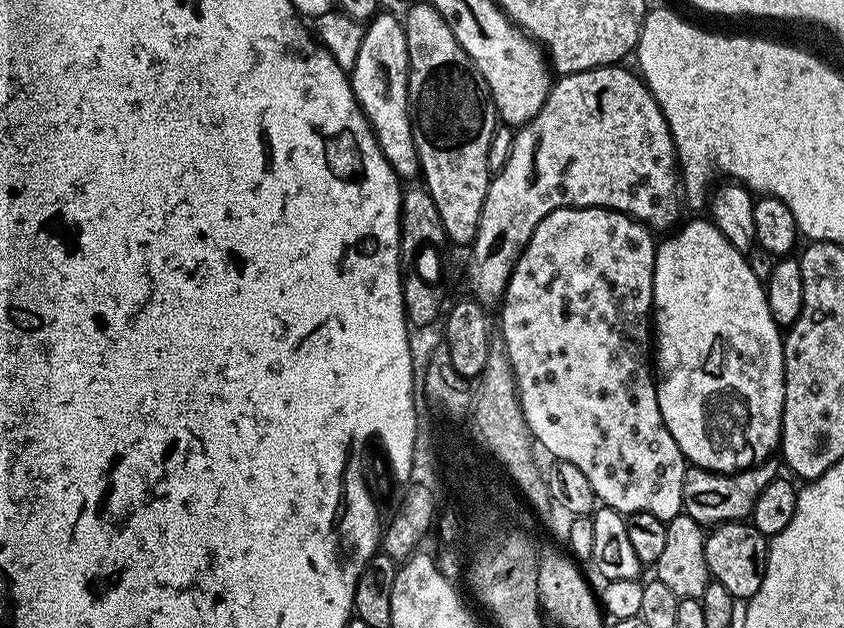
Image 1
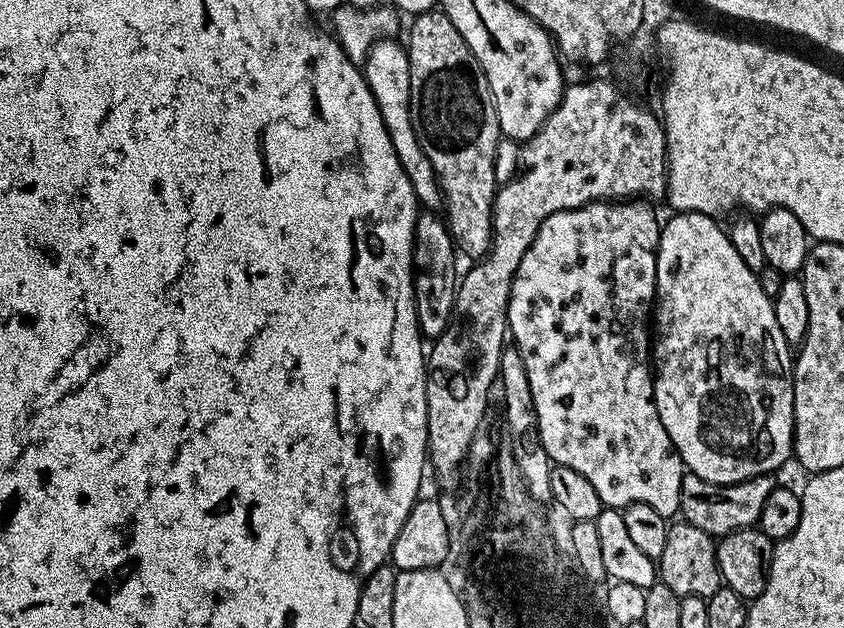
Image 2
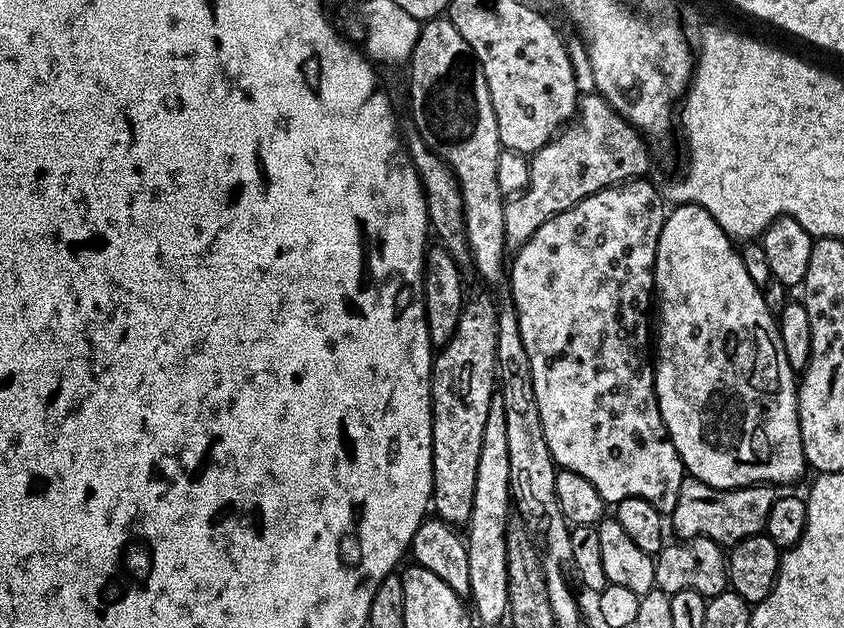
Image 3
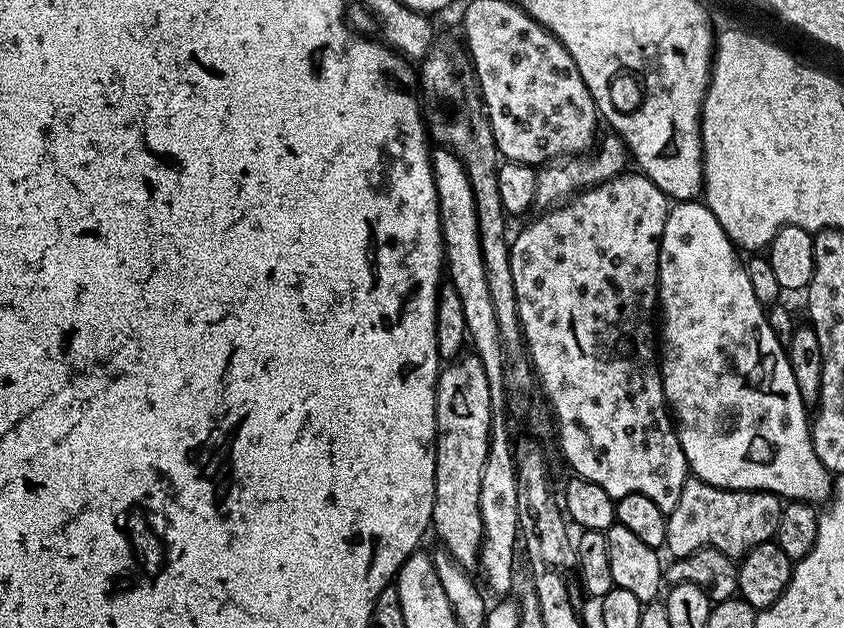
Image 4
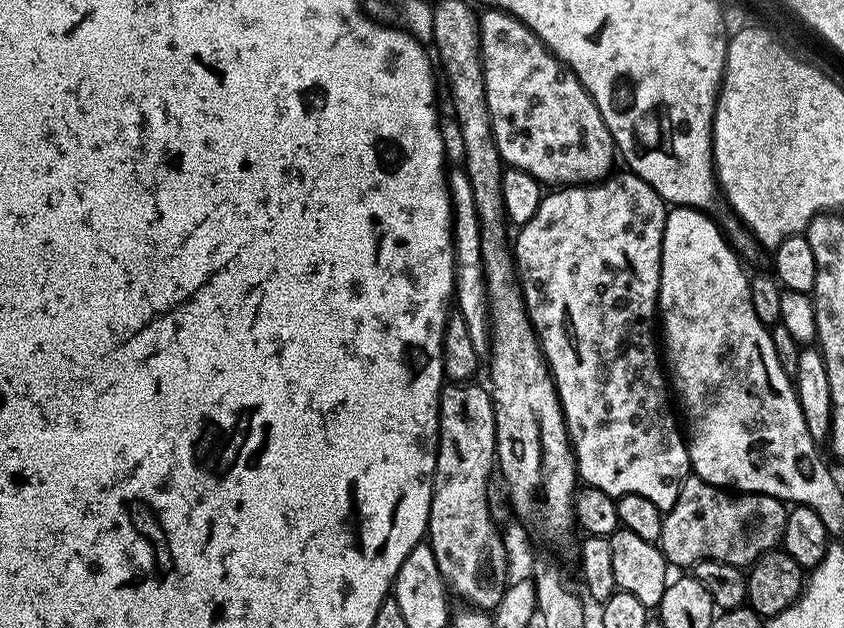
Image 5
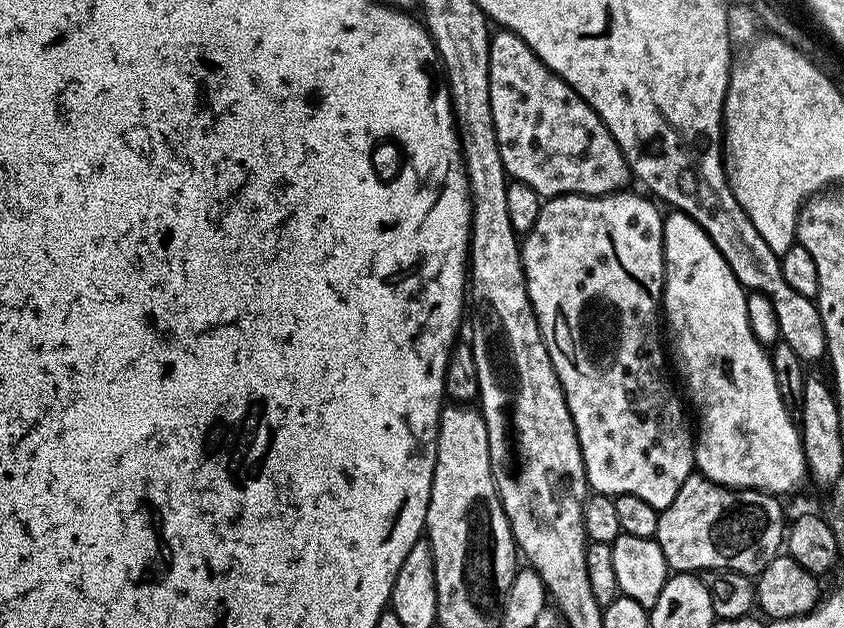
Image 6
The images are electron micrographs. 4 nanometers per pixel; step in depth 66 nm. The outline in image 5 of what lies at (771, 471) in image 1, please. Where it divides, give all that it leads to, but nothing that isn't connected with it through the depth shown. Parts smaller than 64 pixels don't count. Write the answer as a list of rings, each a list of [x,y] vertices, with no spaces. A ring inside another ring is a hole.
[[[689,474],[680,486],[678,502],[664,513],[658,547],[672,566],[691,566],[700,560],[725,560],[735,568],[747,569],[759,556],[773,551],[783,541],[787,517],[785,501],[757,492],[737,494]]]

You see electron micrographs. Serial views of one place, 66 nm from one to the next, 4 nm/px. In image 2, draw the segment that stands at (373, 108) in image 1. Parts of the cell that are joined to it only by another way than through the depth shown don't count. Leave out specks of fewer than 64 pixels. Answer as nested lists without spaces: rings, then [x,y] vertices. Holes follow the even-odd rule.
[[[395,39],[377,40],[362,65],[366,82],[372,91],[374,102],[382,114],[382,122],[386,122],[386,130],[390,134],[390,142],[394,146],[394,154],[398,154],[398,162],[402,170],[406,170],[406,178],[410,178],[410,186],[414,186],[417,201],[425,209],[440,210],[444,206],[444,192],[440,189],[440,178],[434,166],[430,166],[430,158],[422,154],[422,146],[418,146],[418,134],[414,134],[414,126],[410,122],[410,62],[408,49],[403,43],[395,44]]]

